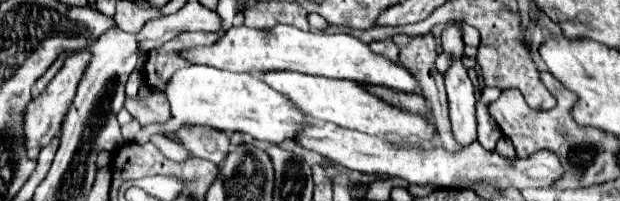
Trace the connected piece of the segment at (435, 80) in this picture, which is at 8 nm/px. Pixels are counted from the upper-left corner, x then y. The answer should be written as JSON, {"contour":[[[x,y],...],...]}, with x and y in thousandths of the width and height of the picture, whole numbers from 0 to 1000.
{"contour":[[[697,164],[677,174],[677,184],[658,184],[658,174],[635,174],[632,184],[635,214],[645,244],[645,303],[652,333],[658,333],[658,353],[674,393],[677,433],[681,433],[681,473],[694,502],[694,542],[697,542],[697,592],[703,612],[710,701],[716,721],[716,741],[723,741],[726,761],[735,761],[735,741],[745,741],[745,721],[735,711],[735,692],[729,682],[726,652],[726,582],[723,582],[723,502],[719,502],[719,443],[716,443],[716,373],[703,343],[700,303],[703,303],[703,194]]]}

